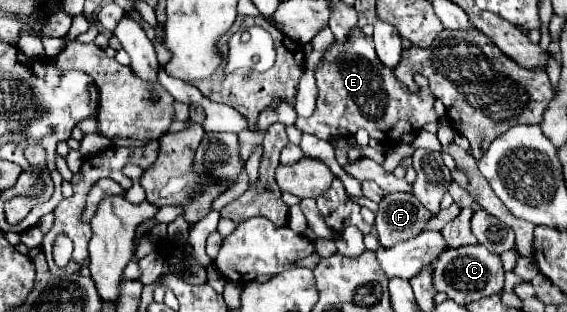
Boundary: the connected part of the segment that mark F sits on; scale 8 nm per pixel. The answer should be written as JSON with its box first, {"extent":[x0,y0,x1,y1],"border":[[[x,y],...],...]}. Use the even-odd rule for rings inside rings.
{"extent":[375,193,431,247],"border":[[[389,193],[381,199],[375,229],[379,243],[391,247],[391,243],[411,239],[419,235],[429,221],[431,213],[411,193]]]}

